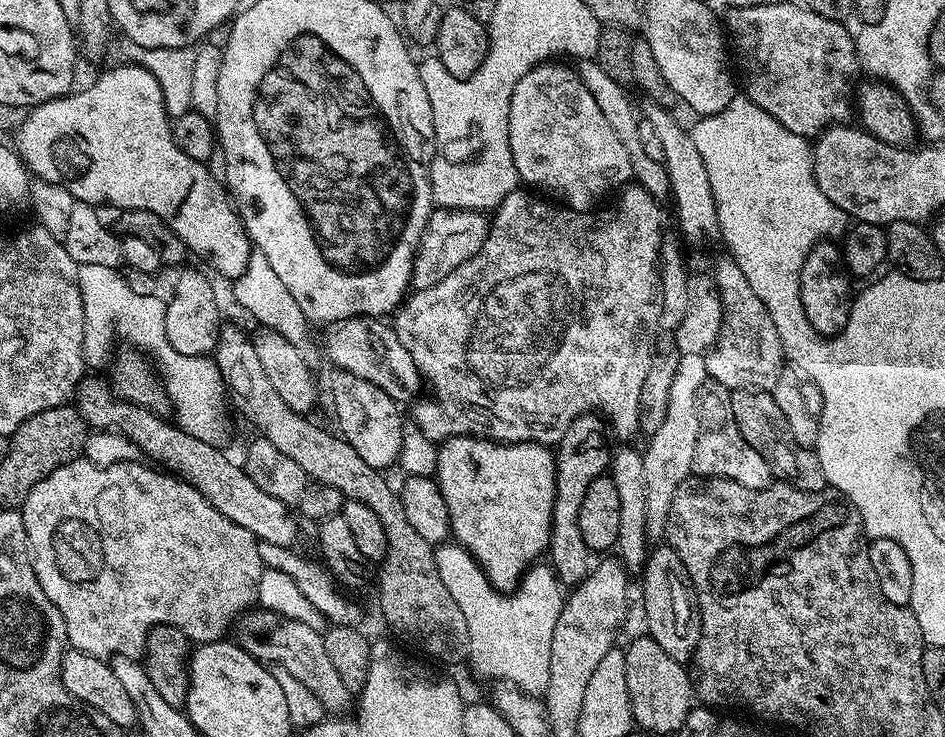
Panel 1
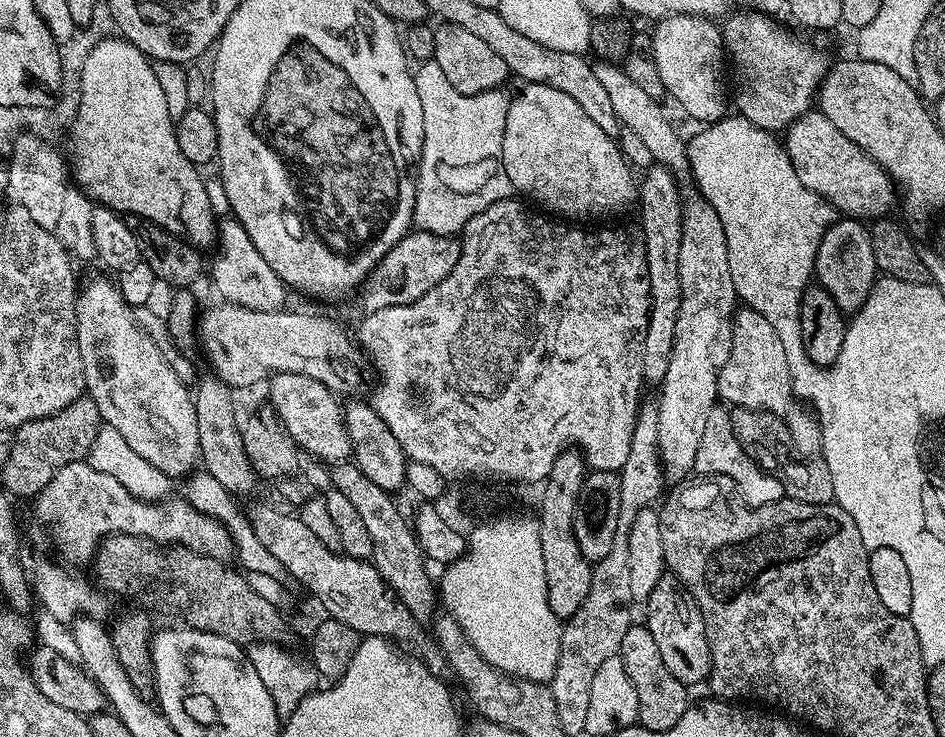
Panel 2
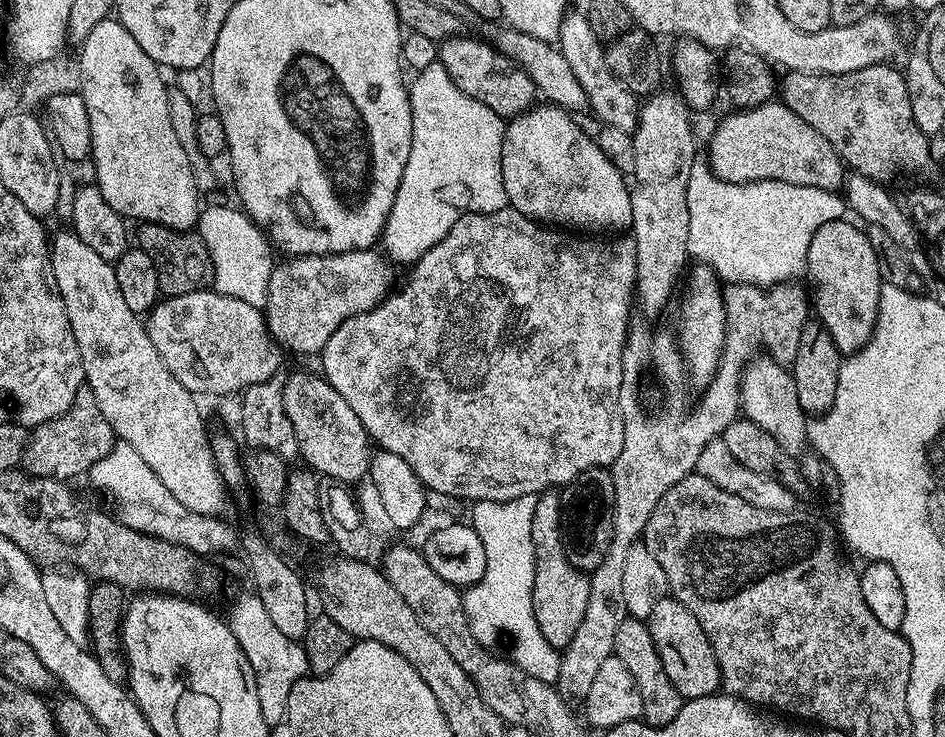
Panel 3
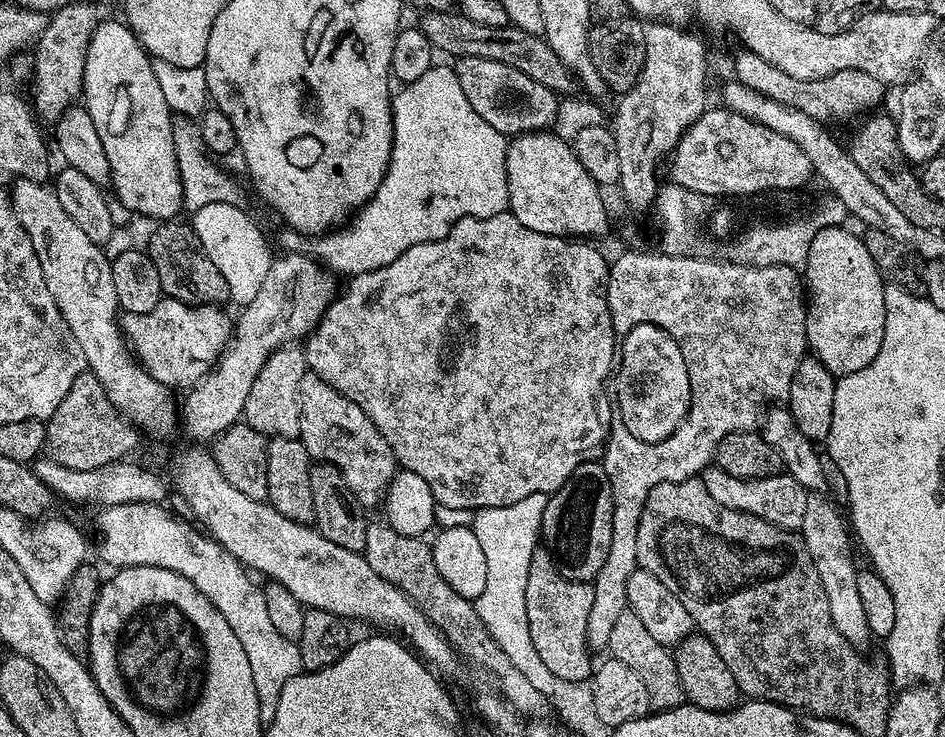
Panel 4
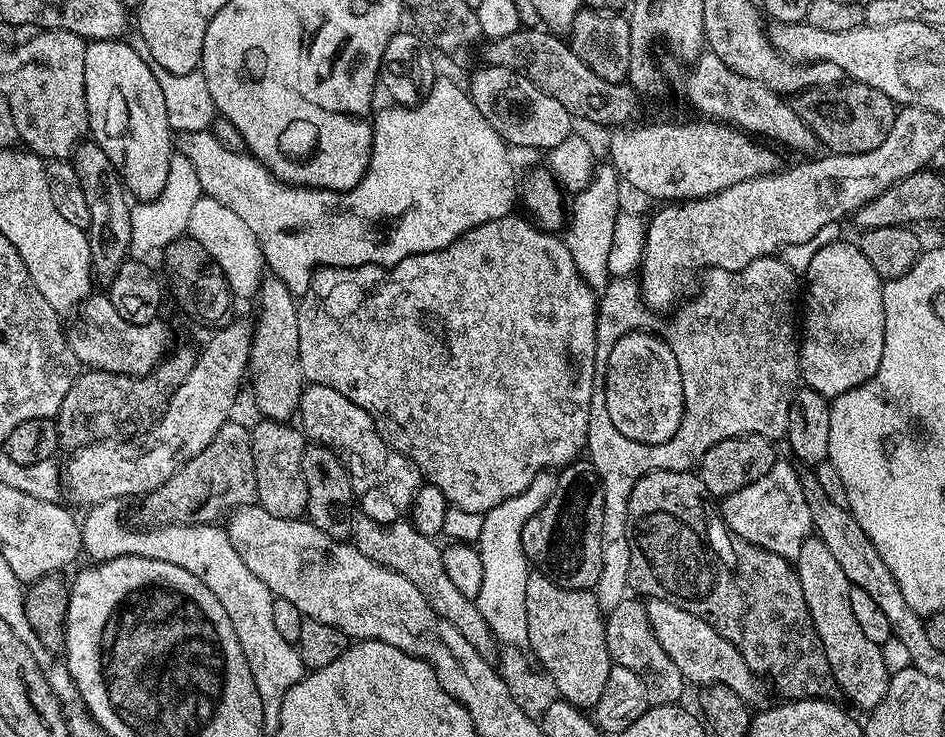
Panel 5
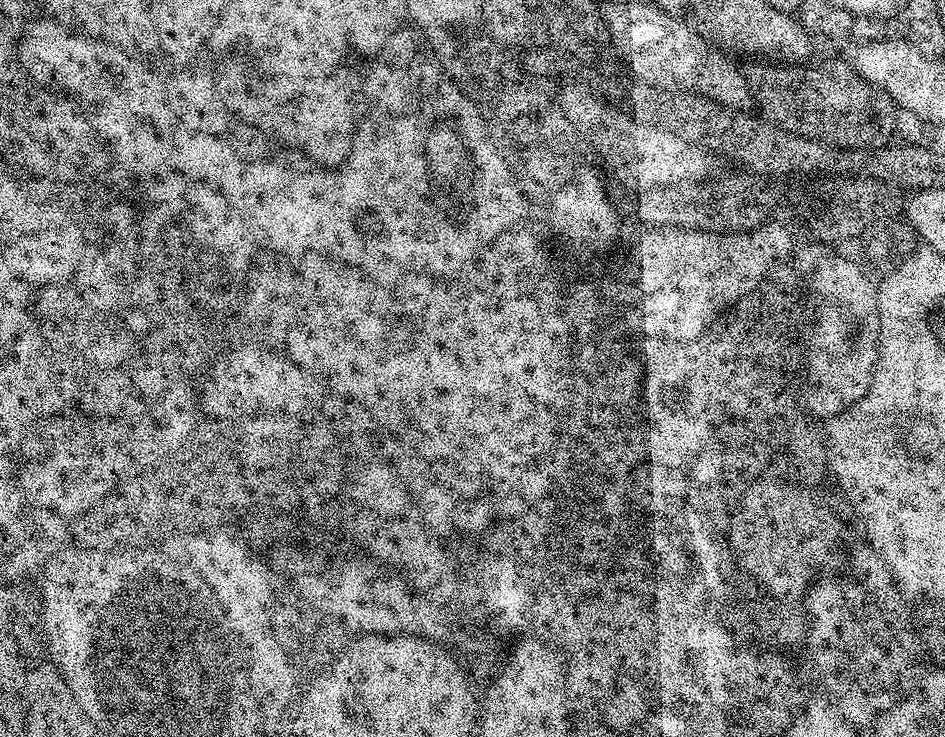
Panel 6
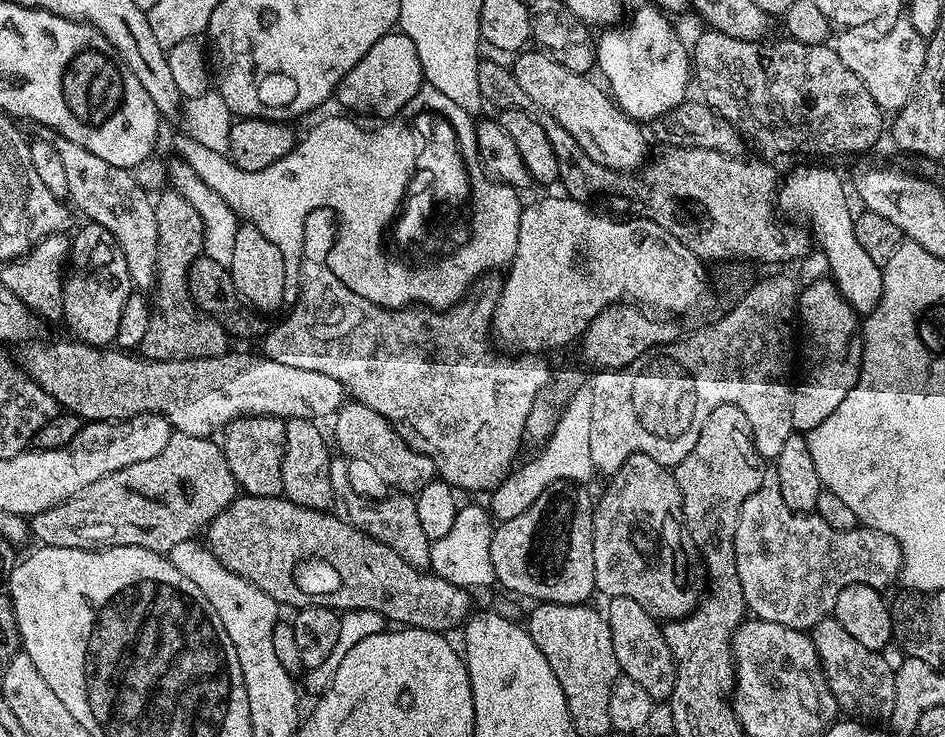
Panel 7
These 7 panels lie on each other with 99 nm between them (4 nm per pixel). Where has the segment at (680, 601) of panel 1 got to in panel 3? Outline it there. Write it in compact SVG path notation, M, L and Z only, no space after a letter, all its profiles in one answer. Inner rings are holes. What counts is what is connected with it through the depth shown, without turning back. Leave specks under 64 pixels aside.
M661 598L647 618L647 626L654 638L654 646L658 650L658 658L662 658L662 667L670 682L674 682L674 690L682 694L685 700L714 696L721 691L720 667L718 658L714 658L714 650L706 638L706 630L690 614L682 602L675 598Z

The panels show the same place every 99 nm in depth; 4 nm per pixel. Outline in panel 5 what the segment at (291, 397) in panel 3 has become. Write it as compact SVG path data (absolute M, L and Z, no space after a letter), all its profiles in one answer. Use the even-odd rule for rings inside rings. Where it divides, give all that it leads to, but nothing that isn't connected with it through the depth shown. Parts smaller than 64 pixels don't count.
M309 383L300 396L298 424L309 441L331 449L342 462L348 476L353 479L352 493L360 510L366 506L370 494L378 496L380 504L386 500L392 504L395 520L401 519L411 509L423 485L423 476L415 463L388 446L362 406L350 402L346 394L338 394L338 390L330 386Z

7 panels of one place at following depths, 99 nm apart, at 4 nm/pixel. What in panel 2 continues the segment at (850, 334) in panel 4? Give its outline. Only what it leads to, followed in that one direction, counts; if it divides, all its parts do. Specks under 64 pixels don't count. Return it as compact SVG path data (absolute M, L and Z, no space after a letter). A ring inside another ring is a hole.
M840 218L829 225L817 250L814 276L819 287L825 288L830 298L834 298L841 312L859 312L878 279L871 231L855 218Z

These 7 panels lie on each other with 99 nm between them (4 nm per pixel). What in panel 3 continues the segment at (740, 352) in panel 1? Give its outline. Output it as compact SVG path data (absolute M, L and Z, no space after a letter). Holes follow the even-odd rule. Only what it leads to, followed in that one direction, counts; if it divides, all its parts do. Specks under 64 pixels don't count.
M757 354L744 367L744 373L740 376L740 404L743 415L762 426L762 430L766 430L766 434L770 434L770 438L786 450L786 454L799 457L809 447L809 417L798 402L798 386L791 371L771 356Z

